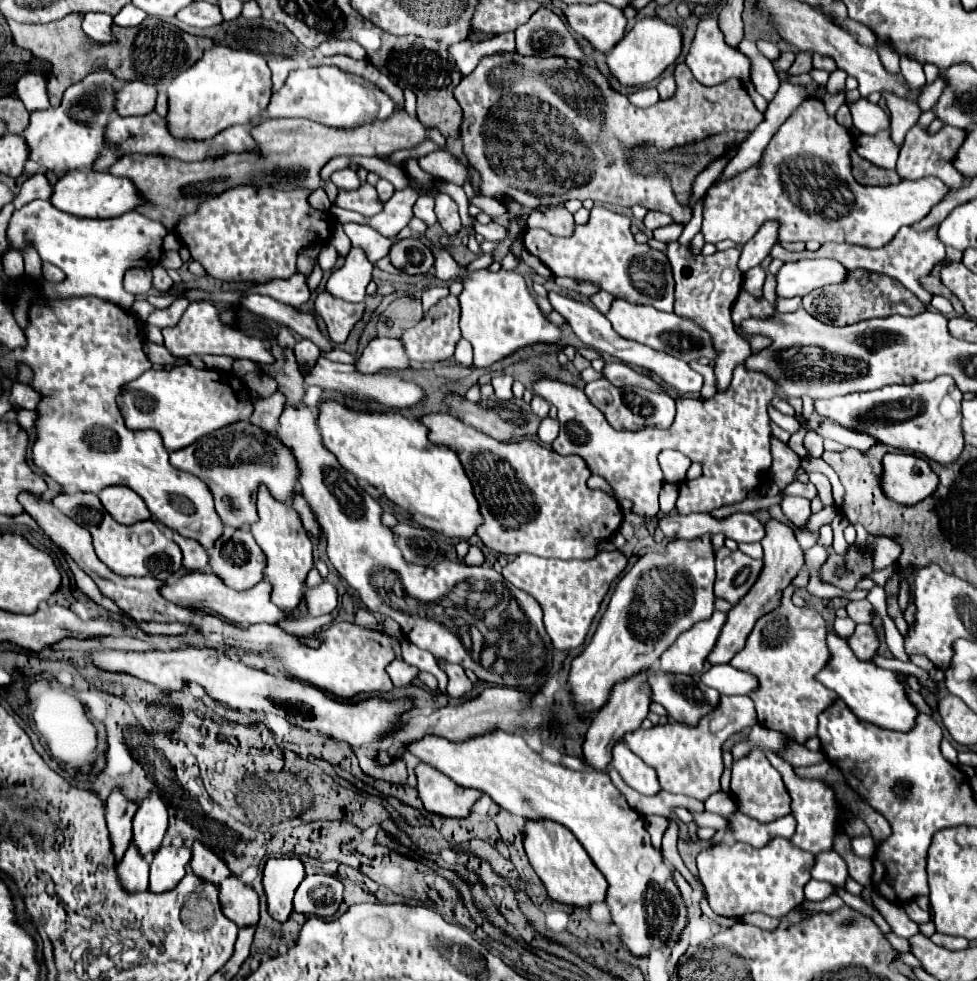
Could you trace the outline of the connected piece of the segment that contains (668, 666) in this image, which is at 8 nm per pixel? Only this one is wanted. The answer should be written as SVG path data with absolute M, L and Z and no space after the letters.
M715 611L711 619L699 621L689 631L679 635L679 639L661 655L659 671L669 675L701 673L705 657L715 647L715 641L721 633L725 619L727 619L727 613Z

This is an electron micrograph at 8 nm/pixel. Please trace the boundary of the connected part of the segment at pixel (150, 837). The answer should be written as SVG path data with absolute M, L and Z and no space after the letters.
M149 791L133 819L133 841L139 843L139 851L143 851L145 857L157 851L157 847L163 841L165 829L167 829L167 805L157 791Z

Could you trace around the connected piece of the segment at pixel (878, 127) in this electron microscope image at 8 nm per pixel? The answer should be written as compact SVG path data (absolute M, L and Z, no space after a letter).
M861 97L857 101L847 101L851 115L853 115L853 127L859 133L879 133L891 129L891 117L885 113L879 105L871 103L869 99Z

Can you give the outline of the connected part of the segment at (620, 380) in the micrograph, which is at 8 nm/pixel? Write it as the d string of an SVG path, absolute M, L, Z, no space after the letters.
M609 361L603 367L603 379L607 379L611 385L615 387L625 387L625 385L637 385L643 389L651 389L651 391L665 391L663 385L655 383L651 377L641 375L637 371L633 371L629 365L621 363L621 361Z

